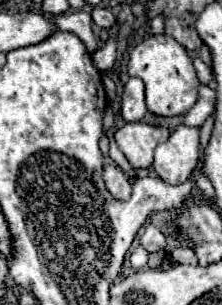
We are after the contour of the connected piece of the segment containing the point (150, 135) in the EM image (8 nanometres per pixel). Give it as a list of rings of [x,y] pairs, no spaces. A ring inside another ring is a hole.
[[[125,123],[115,131],[115,141],[127,161],[137,167],[149,167],[153,163],[153,151],[159,143],[169,139],[169,129],[147,123]]]

